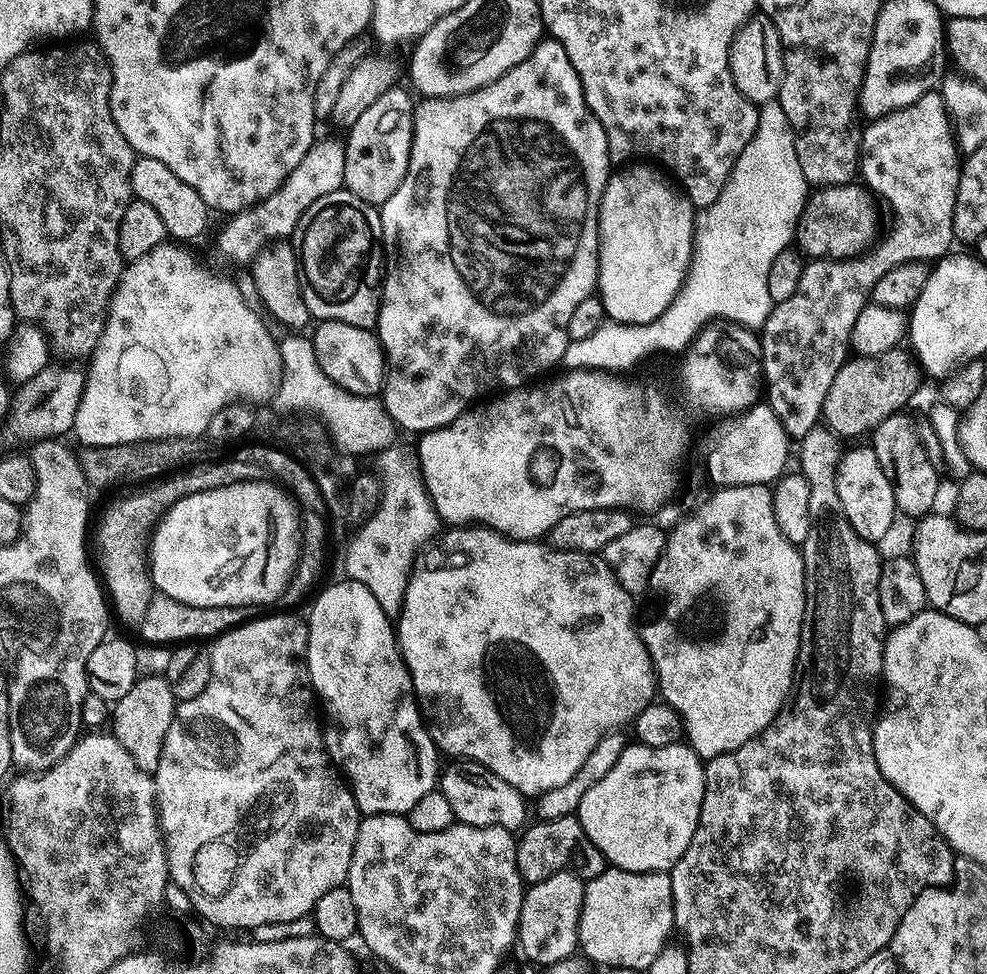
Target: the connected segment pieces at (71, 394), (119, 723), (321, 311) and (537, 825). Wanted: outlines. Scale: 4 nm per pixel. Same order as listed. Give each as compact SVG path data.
M49 366L15 389L7 411L8 428L20 440L39 442L67 437L74 429L80 395L84 393L85 373L76 366Z
M141 675L130 686L127 694L122 694L120 700L115 701L110 708L110 732L116 737L116 741L130 754L134 760L134 766L149 774L155 773L161 748L164 745L166 730L170 728L170 722L176 713L177 699L170 690L170 686L164 681L163 675Z
M347 190L326 194L326 198L318 198L314 206L304 211L296 232L304 232L298 243L298 259L300 289L309 317L375 329L386 271L379 207L362 202L362 198Z
M567 816L529 823L516 841L516 865L521 880L531 886L559 872L573 872L587 882L604 872L606 861L598 846L590 842L586 830L582 830L579 820L575 816Z

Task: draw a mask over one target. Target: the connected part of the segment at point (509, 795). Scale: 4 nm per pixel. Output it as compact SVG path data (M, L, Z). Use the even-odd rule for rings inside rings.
M456 758L451 761L448 769L438 776L438 791L450 802L450 810L454 810L456 820L470 826L502 826L509 830L520 830L525 827L524 804L521 796L510 782L502 782L498 774L482 766L477 760Z

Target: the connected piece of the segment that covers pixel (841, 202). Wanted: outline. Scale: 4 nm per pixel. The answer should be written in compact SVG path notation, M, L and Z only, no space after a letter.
M860 182L813 191L796 225L795 243L808 258L847 260L869 251L878 240L876 202L877 197Z

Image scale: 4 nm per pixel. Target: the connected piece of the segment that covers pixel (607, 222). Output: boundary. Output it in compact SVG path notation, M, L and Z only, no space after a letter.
M632 162L627 166L617 167L620 169L617 172L615 169L609 175L604 187L604 193L602 194L602 202L600 203L600 278L598 281L598 295L600 301L604 304L605 317L609 321L618 324L645 324L646 322L654 322L654 318L661 316L666 310L666 306L670 306L670 302L674 302L674 298L684 281L684 275L688 272L688 264L692 261L692 235L696 232L696 212L683 191L659 167L656 167L656 169L651 168L651 166L656 167L648 162Z

